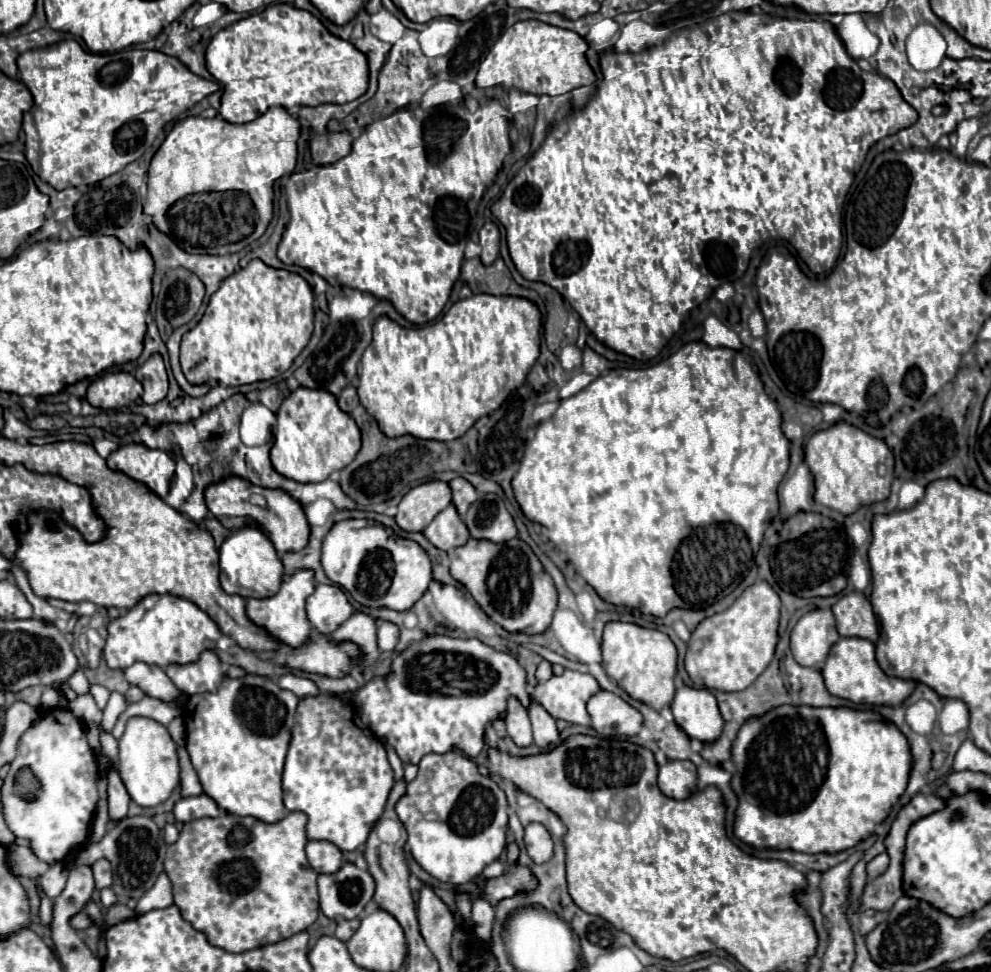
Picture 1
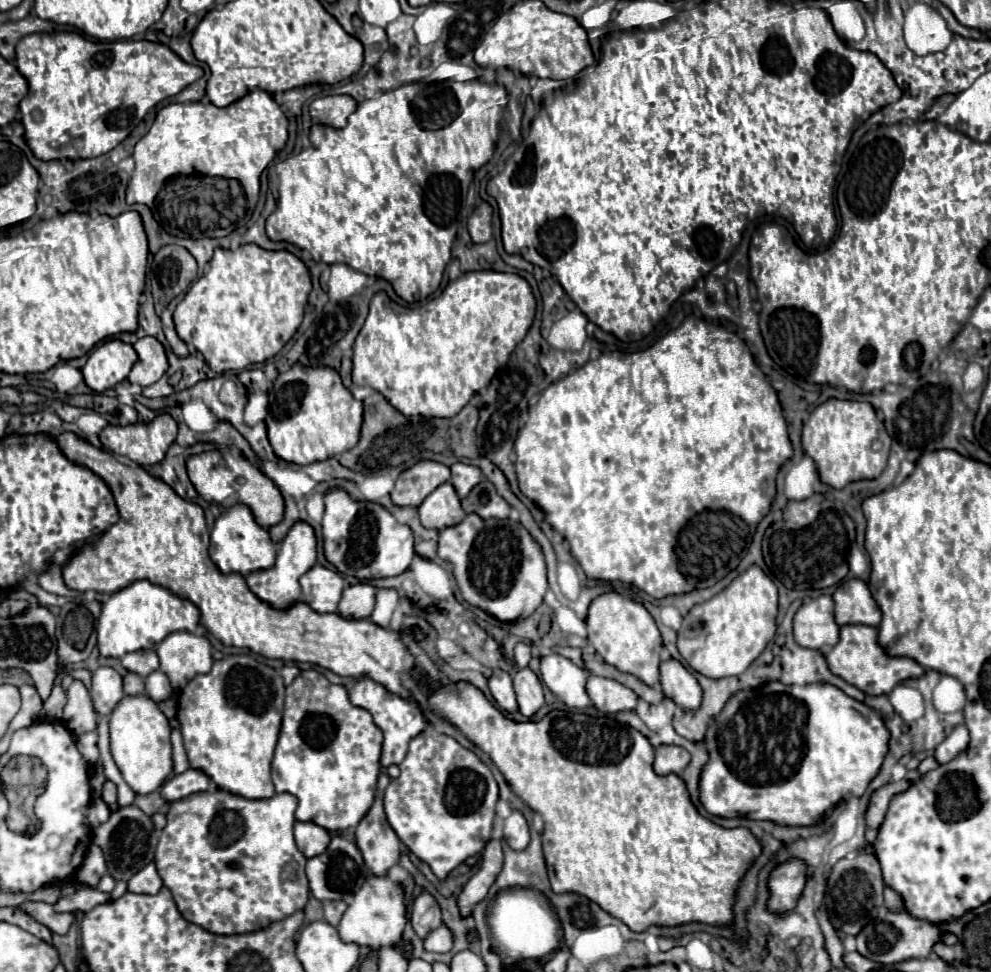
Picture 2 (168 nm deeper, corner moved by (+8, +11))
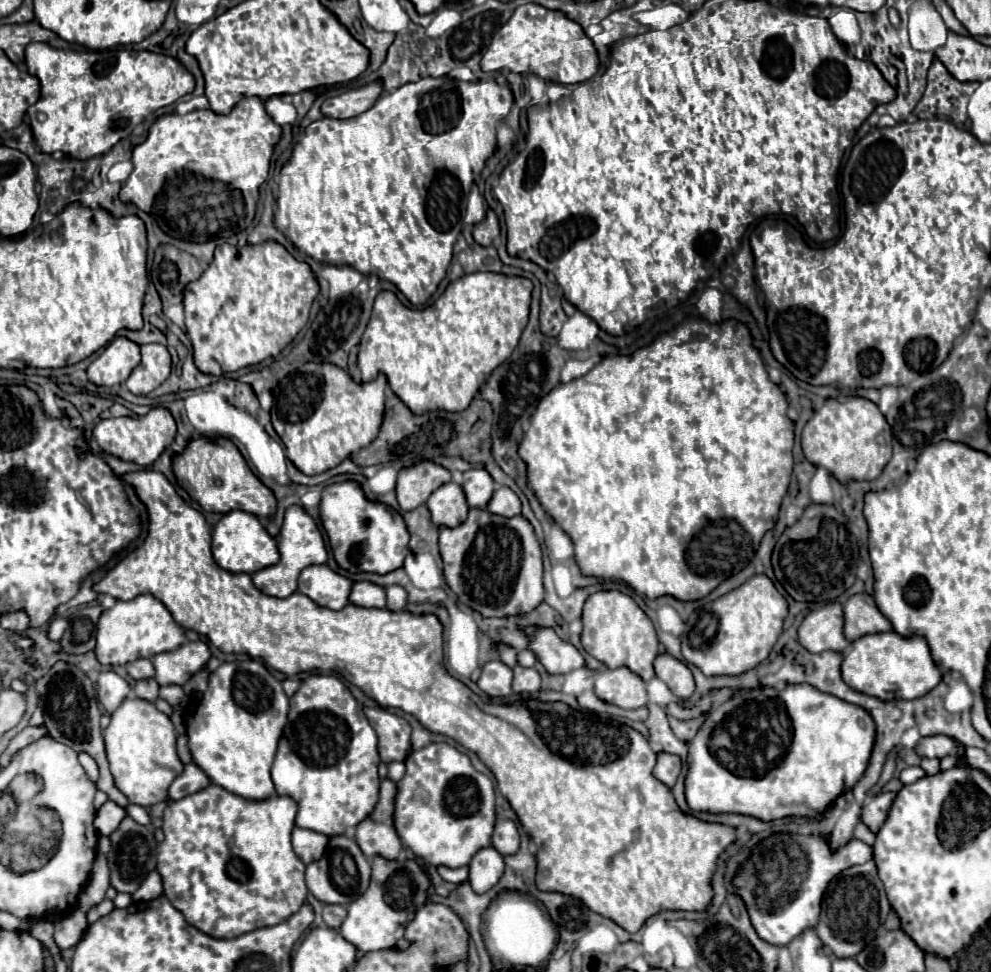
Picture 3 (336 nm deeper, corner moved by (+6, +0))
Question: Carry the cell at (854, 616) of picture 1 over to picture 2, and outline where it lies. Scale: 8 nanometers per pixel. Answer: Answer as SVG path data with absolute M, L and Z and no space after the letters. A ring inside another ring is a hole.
M859 578L843 582L835 594L835 622L839 626L845 624L865 624L865 626L879 626L881 612L867 588L867 584Z

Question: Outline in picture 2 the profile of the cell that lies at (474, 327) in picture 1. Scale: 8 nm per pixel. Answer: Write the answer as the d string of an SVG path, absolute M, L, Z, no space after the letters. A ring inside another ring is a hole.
M467 272L449 282L441 296L421 308L403 308L377 292L369 304L369 316L353 346L353 384L371 386L387 396L387 402L403 416L451 418L479 390L487 388L495 372L507 364L515 346L527 336L535 316L535 298L525 278L503 272Z

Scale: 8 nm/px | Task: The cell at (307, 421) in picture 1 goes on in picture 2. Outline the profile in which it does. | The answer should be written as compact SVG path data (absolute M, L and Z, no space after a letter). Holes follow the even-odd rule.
M295 364L279 374L269 390L269 414L265 418L269 442L277 458L293 464L311 464L351 450L359 442L363 404L351 396L331 368L307 368Z

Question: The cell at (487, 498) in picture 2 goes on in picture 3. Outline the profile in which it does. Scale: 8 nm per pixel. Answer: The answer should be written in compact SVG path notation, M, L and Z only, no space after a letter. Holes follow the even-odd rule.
M499 487L493 493L493 499L489 501L487 509L495 515L503 515L503 517L515 517L521 513L521 499L517 497L515 491L511 491L509 487Z

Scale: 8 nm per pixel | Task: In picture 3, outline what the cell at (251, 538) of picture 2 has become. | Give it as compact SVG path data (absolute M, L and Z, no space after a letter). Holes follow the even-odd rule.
M229 511L221 517L221 521L213 529L213 543L211 551L215 561L231 571L231 573L255 573L263 567L279 563L279 549L275 537L267 533L267 529L261 525L259 517L245 511Z

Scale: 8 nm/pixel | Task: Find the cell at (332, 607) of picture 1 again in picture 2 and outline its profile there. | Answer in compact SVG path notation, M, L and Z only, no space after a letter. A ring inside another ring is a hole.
M315 564L311 570L307 570L301 576L299 584L303 588L301 600L309 604L311 610L319 614L337 612L341 592L343 592L343 578L339 572Z

